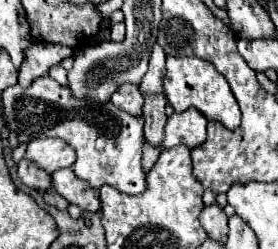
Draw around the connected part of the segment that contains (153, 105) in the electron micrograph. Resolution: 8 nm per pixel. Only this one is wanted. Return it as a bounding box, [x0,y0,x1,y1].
[143,94,167,146]

